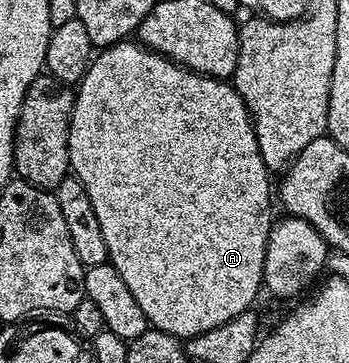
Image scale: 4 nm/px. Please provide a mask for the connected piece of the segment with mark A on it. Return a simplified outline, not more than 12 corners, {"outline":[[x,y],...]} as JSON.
{"outline":[[132,39],[69,166],[152,327],[254,307],[275,216],[229,80]]}

